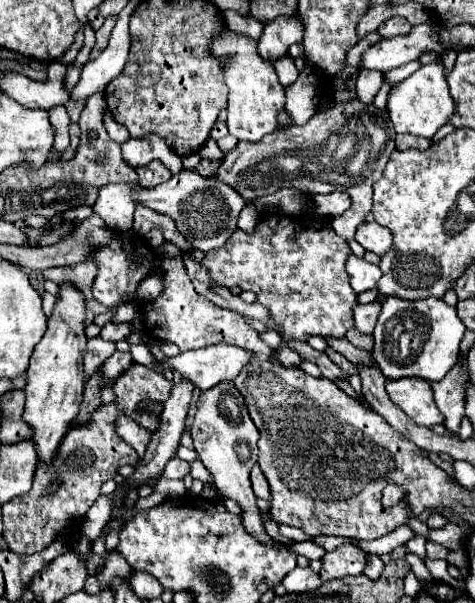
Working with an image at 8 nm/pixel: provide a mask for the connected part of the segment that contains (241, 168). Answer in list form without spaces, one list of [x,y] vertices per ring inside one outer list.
[[[357,96],[347,102],[337,102],[333,108],[315,112],[315,116],[305,126],[291,126],[287,130],[279,128],[273,134],[261,138],[259,142],[237,142],[237,146],[225,154],[219,170],[211,176],[229,184],[237,190],[245,200],[259,200],[267,194],[275,194],[281,188],[297,188],[301,192],[313,194],[327,194],[335,190],[343,190],[351,196],[353,204],[343,214],[331,220],[333,230],[341,234],[345,240],[353,240],[357,226],[365,222],[365,216],[371,212],[371,198],[373,198],[373,184],[381,178],[385,164],[389,162],[391,152],[395,150],[395,130],[389,120],[387,108],[379,110],[373,102],[363,104]]]

